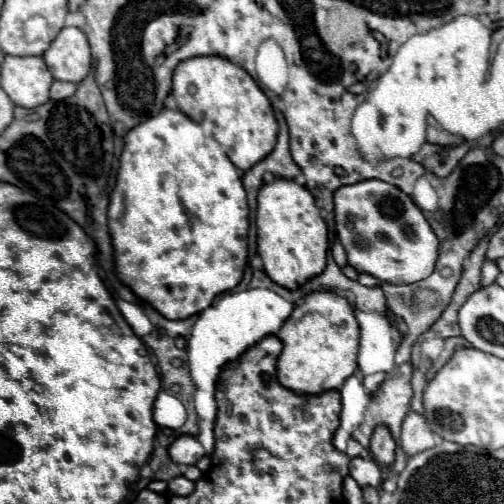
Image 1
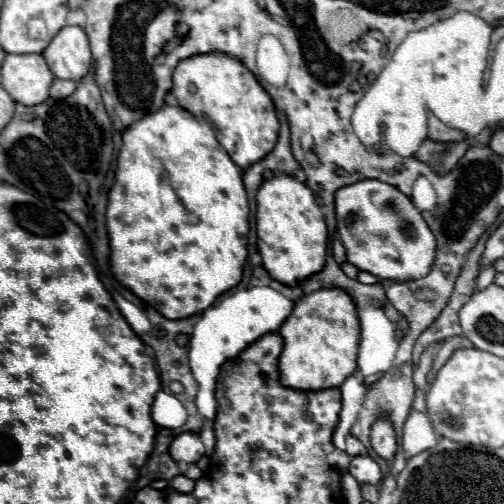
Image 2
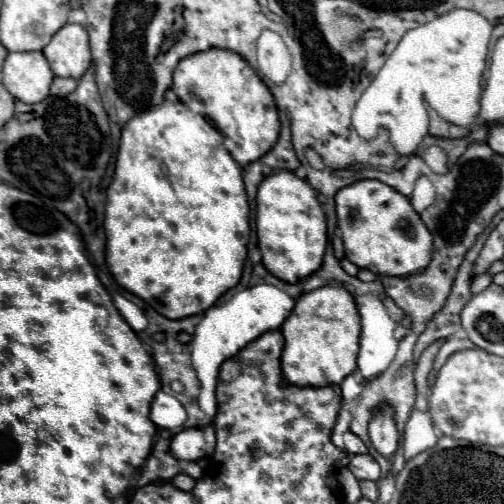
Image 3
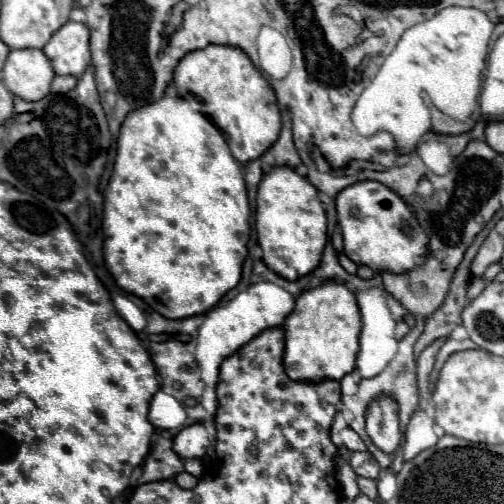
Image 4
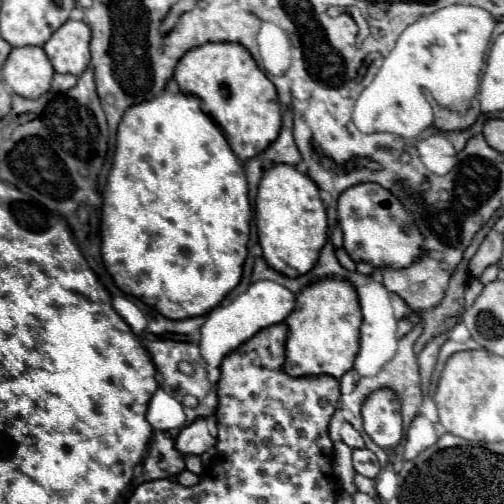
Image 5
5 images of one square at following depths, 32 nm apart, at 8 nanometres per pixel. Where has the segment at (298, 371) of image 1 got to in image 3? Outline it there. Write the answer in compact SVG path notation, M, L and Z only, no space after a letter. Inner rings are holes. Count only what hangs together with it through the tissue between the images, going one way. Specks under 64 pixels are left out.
M322 286L316 288L308 294L302 294L296 300L296 306L292 310L292 314L284 320L280 332L284 334L284 352L282 352L282 378L286 384L292 386L312 386L312 388L320 388L320 386L328 386L328 384L340 384L348 374L352 374L356 370L356 356L358 356L358 344L356 340L360 338L360 316L358 316L358 308L354 302L354 296L344 288L344 286Z

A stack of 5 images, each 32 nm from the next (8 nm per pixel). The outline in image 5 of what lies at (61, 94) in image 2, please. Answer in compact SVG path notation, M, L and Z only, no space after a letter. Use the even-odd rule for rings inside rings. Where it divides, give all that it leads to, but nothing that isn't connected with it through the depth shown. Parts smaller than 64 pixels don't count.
M54 74L52 80L52 92L68 92L68 88L72 88L76 84L76 76L72 74Z

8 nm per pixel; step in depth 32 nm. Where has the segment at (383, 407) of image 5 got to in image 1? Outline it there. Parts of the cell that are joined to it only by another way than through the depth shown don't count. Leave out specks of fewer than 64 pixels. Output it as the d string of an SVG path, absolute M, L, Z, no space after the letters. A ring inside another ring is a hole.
M376 428L370 438L370 452L374 456L374 462L378 462L382 470L394 464L394 450L396 450L396 444L390 432L386 428Z

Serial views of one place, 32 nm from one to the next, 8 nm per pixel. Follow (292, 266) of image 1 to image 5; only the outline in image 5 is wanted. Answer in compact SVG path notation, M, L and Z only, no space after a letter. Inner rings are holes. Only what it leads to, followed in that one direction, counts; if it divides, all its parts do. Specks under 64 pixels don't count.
M276 164L264 172L256 196L256 226L264 260L276 272L298 278L310 272L326 244L326 210L316 184L294 166Z

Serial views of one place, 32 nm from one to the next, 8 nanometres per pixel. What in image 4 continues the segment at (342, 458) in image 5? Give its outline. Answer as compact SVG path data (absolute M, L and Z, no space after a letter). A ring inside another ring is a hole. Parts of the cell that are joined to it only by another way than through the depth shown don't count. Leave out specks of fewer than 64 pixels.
M340 448L336 478L338 478L340 486L342 486L344 496L346 496L350 502L354 502L356 496L360 496L360 488L358 488L358 484L356 484L356 474L354 474L352 468L350 468L350 450L346 450L346 448Z

